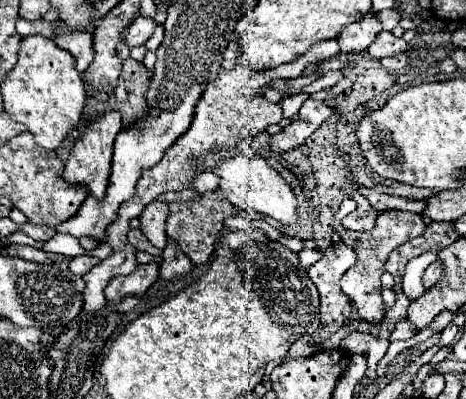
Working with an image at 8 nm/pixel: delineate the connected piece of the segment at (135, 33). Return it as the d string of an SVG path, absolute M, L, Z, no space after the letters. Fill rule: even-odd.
M147 16L135 18L135 22L127 30L127 44L129 44L129 48L145 44L147 38L153 34L153 28L155 28L155 20L153 18L147 18Z

